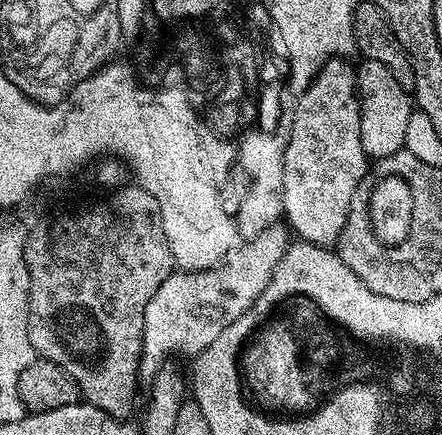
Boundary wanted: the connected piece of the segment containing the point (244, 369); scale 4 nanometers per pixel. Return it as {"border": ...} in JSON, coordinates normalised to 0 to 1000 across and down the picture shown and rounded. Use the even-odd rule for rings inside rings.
{"border":[[[672,664],[636,694],[643,697],[627,708],[624,731],[611,733],[600,749],[595,743],[550,798],[538,825],[543,867],[568,922],[590,945],[631,947],[643,956],[686,956],[717,931],[706,908],[706,887],[697,880],[697,860],[688,853],[692,789],[686,786],[686,759],[701,756],[713,740],[749,743],[751,729],[731,706],[724,683],[695,678]]]}

